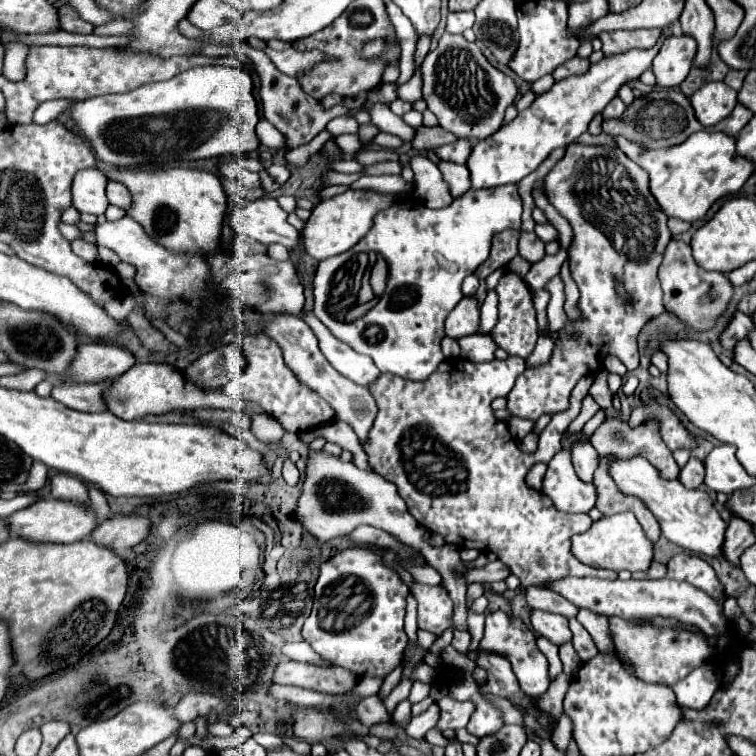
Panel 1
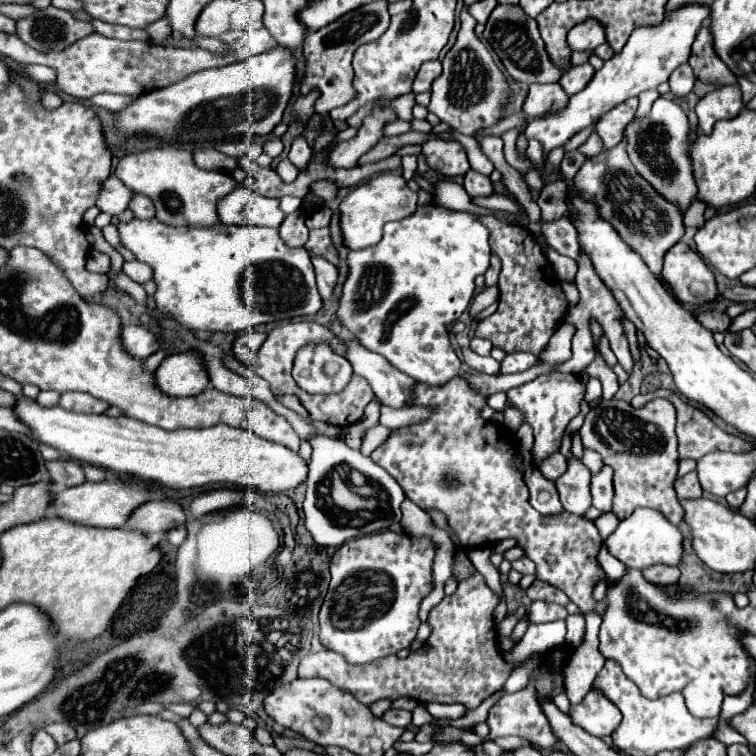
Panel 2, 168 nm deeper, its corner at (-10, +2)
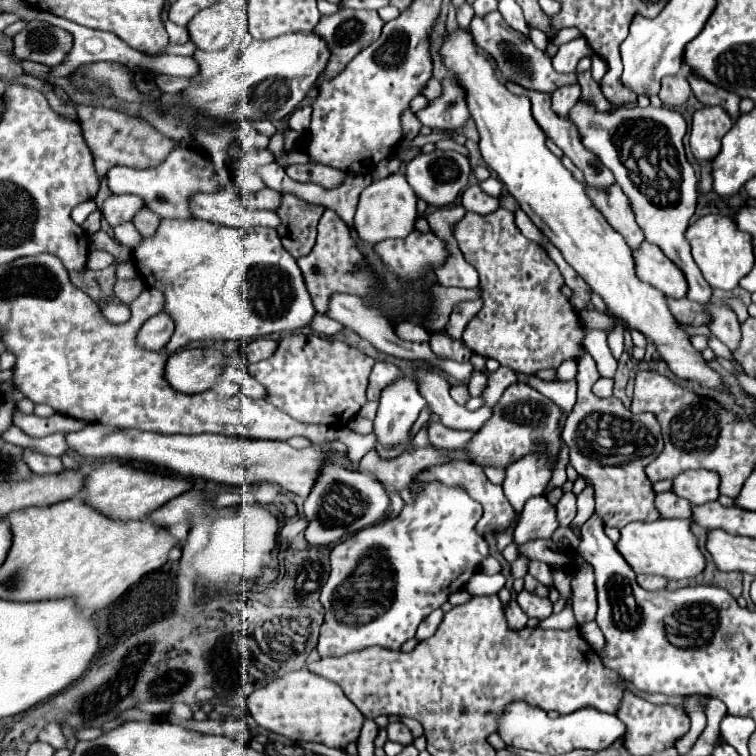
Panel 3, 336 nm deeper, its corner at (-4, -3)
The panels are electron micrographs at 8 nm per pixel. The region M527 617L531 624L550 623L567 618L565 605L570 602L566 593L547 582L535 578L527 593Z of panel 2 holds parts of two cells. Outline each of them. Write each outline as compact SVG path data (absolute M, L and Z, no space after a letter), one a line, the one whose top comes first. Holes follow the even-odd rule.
M535 578L533 584L530 585L527 596L529 601L548 601L558 603L561 606L565 606L567 605L567 602L570 602L566 593L563 593L563 591L560 591L560 589L557 589L557 587L553 587L549 583L537 578Z
M541 600L529 601L526 614L531 624L564 620L568 615L565 606Z

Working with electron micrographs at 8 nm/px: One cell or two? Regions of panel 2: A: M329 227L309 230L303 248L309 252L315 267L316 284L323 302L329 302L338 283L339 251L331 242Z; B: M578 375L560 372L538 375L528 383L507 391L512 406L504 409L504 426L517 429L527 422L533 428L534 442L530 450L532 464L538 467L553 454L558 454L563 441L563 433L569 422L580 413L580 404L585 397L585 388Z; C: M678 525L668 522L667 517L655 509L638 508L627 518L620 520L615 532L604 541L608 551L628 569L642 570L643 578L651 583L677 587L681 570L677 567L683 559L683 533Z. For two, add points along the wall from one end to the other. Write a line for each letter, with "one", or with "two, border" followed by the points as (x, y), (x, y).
A: two, border (311, 257), (325, 258), (336, 268)
B: one
C: two, border (676, 566), (660, 563), (641, 569)

